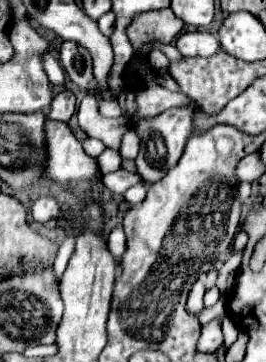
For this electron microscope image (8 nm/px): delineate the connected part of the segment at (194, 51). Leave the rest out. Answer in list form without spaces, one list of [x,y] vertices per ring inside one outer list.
[[[194,31],[194,33],[184,33],[176,39],[176,47],[182,55],[188,57],[210,57],[218,51],[218,39],[212,33],[206,31]]]

